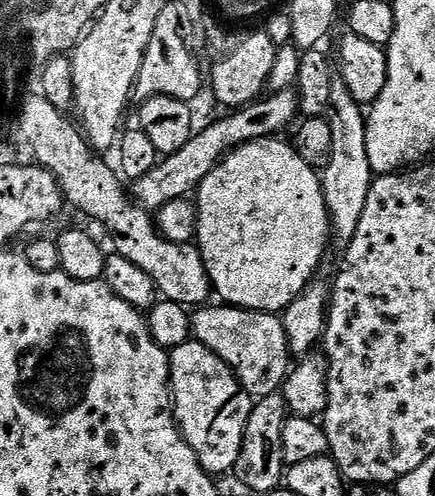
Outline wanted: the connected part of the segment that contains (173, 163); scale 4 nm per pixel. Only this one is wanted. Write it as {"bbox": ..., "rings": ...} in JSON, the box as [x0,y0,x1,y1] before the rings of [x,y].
{"bbox":[130,88,301,211],"rings":[[[295,88],[280,89],[276,94],[265,96],[252,105],[245,105],[243,109],[229,112],[228,117],[220,117],[209,123],[205,129],[197,128],[192,134],[190,143],[182,147],[182,151],[174,151],[161,156],[156,166],[146,175],[131,182],[130,196],[136,204],[149,211],[158,211],[166,207],[174,199],[182,199],[195,194],[202,179],[210,175],[210,171],[218,162],[223,161],[229,153],[251,141],[263,141],[280,135],[283,129],[291,130],[301,116],[300,94]]]}

